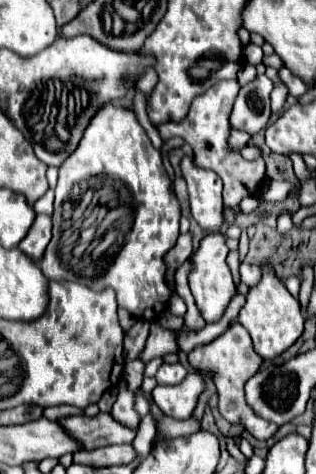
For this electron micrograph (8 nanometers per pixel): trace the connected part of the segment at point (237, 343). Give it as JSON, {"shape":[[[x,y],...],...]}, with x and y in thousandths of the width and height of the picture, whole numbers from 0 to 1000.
{"shape":[[[737,677],[725,686],[725,694],[693,707],[687,715],[674,715],[668,724],[655,728],[630,728],[617,732],[598,749],[598,770],[617,774],[617,778],[668,778],[680,787],[674,795],[674,808],[687,812],[687,833],[693,833],[693,867],[699,876],[731,888],[731,892],[750,892],[750,897],[769,897],[807,926],[851,926],[870,909],[877,909],[877,897],[870,892],[851,892],[851,888],[832,888],[820,884],[794,859],[775,850],[775,829],[769,829],[769,812],[775,804],[801,791],[801,783],[813,783],[832,766],[826,749],[813,749],[813,741],[801,741],[801,724],[788,715],[788,703],[775,698],[775,690],[763,690],[756,677]]]}

